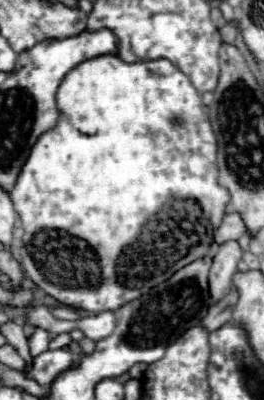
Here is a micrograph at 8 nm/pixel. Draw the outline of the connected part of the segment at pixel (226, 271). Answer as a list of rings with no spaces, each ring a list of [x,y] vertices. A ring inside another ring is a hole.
[[[227,241],[219,247],[217,255],[213,257],[209,277],[211,277],[211,297],[215,297],[215,303],[229,293],[231,277],[237,271],[241,255],[243,255],[241,245],[237,241]]]

